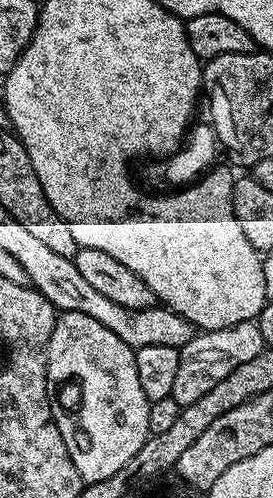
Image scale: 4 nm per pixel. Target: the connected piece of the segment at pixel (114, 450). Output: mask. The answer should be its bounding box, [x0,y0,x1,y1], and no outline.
[49,312,149,481]

